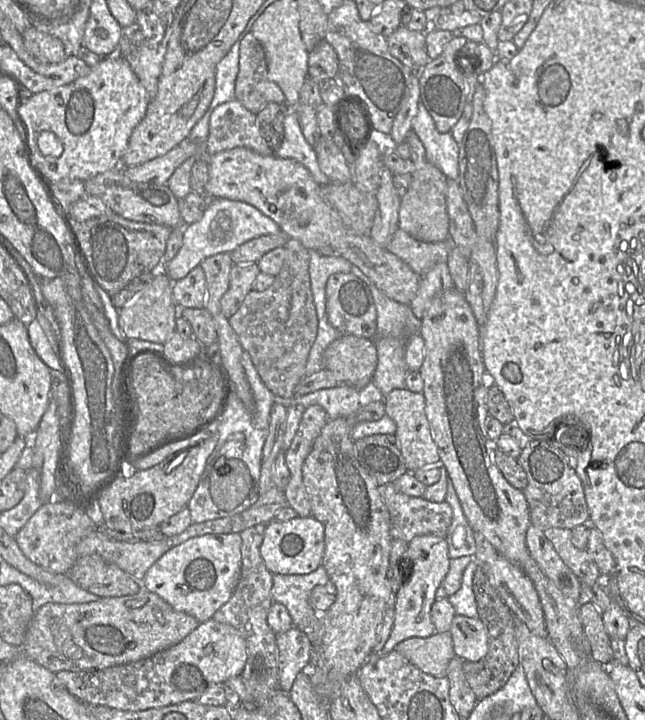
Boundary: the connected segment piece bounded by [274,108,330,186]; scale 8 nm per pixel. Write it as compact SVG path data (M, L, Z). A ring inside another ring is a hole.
M290 108L283 120L283 139L274 150L280 158L290 158L301 163L321 186L330 183L329 178L321 171L315 149L305 140L295 108Z

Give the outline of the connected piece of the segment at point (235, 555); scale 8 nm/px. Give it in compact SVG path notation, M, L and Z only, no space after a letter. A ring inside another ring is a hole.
M239 533L206 534L187 539L163 554L146 572L143 588L157 594L175 610L196 618L199 623L211 619L214 613L232 596L241 570L241 544Z

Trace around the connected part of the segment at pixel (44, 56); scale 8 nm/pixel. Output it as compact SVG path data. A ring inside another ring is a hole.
M33 25L24 31L22 36L26 50L42 63L60 63L67 57L61 40Z

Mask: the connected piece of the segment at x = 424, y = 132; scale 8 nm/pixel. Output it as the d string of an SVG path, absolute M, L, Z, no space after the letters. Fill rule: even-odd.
M420 101L411 130L418 135L425 148L426 161L439 168L447 179L457 180L459 144L450 131L441 133L436 129L433 118Z

